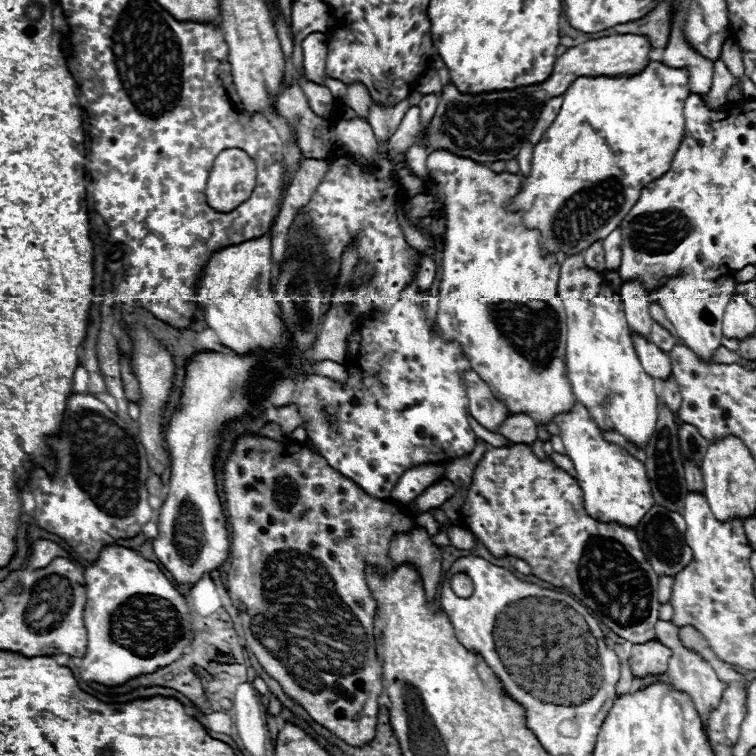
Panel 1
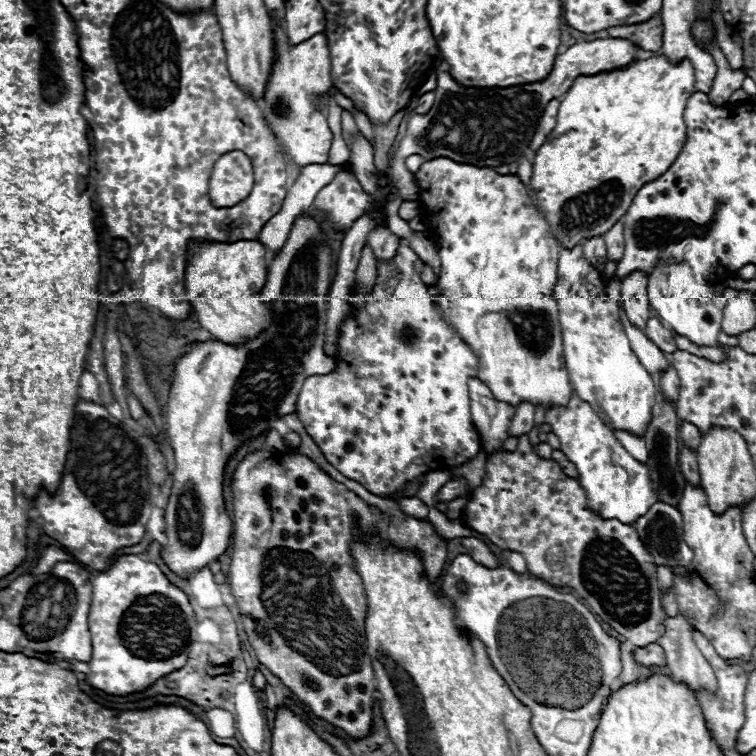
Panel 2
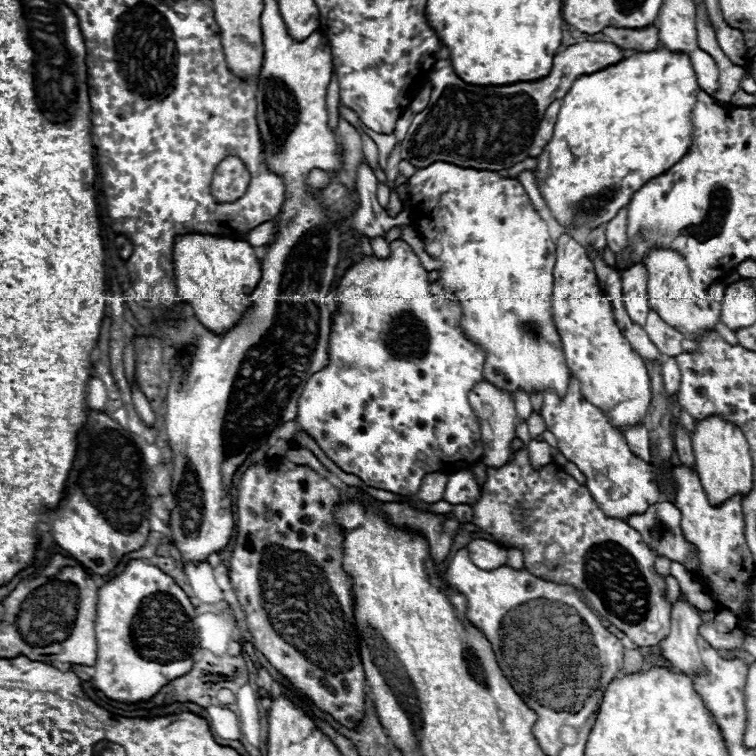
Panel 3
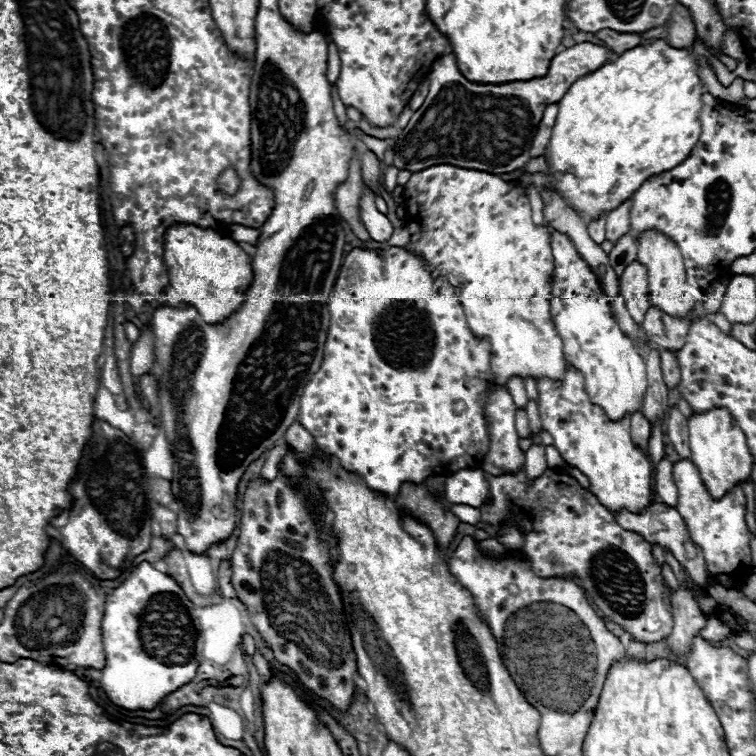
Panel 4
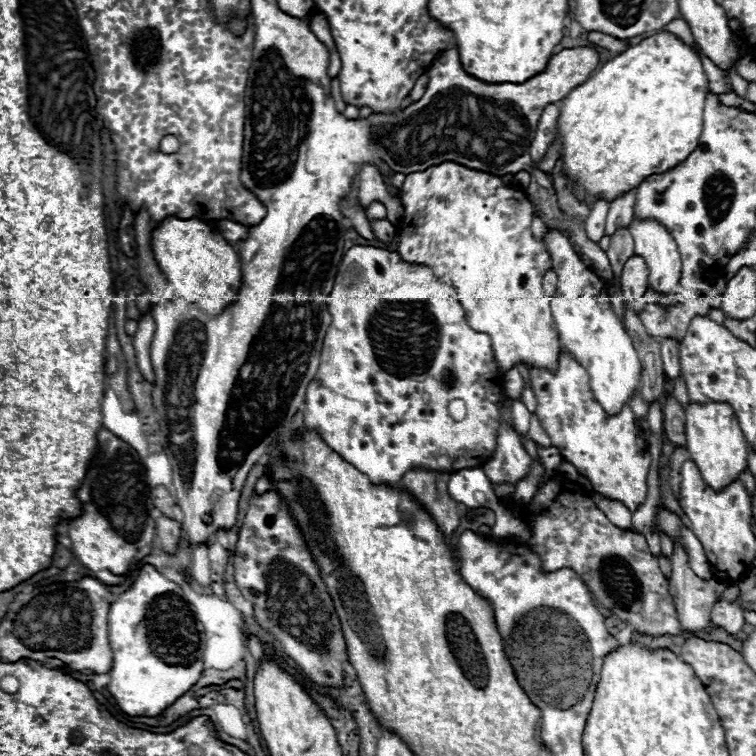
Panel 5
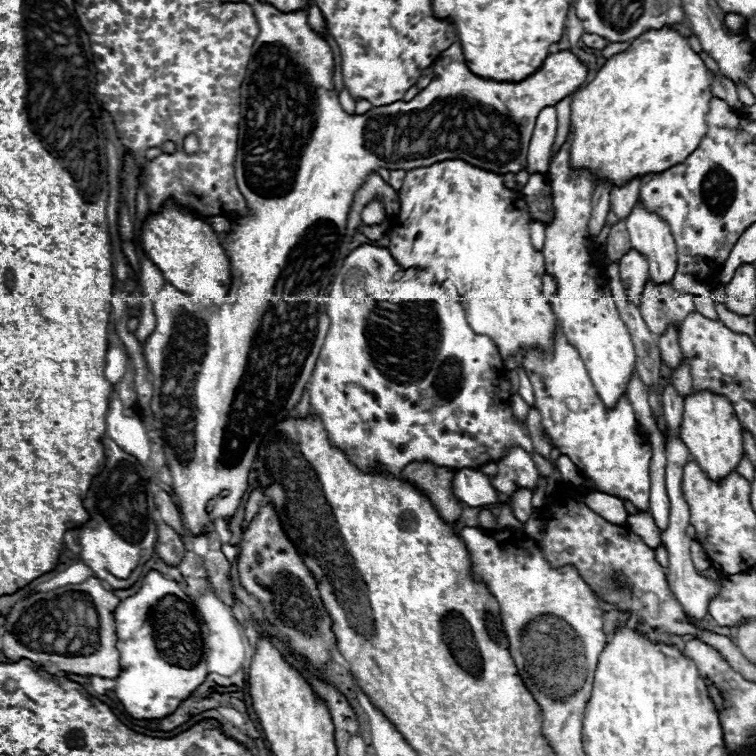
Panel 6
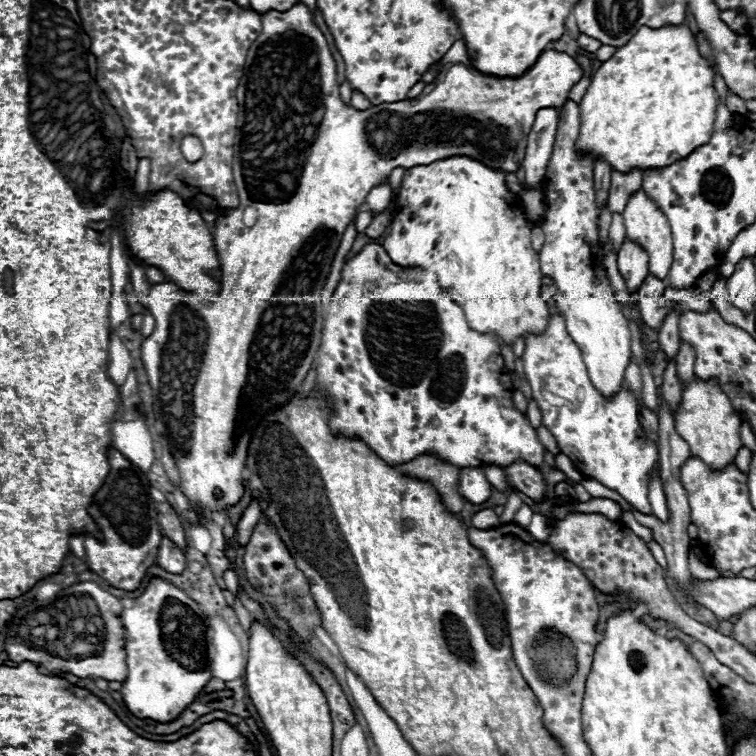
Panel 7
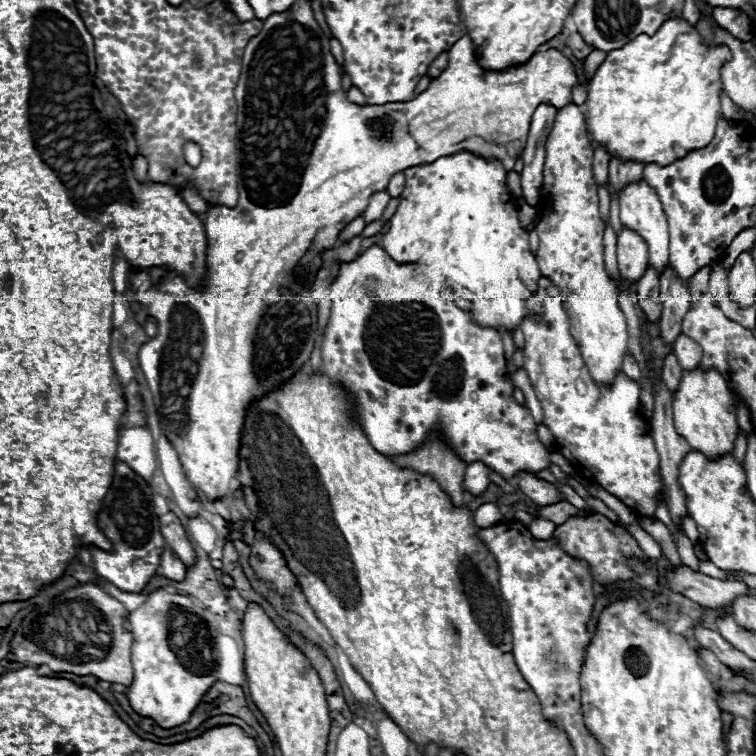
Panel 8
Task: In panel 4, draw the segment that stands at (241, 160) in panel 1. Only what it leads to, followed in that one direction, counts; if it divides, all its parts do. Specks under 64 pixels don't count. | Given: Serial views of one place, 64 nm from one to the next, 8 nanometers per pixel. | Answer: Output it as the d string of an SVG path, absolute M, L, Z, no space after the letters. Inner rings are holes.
M226 168L218 178L218 190L222 194L236 194L240 188L240 176L234 168Z

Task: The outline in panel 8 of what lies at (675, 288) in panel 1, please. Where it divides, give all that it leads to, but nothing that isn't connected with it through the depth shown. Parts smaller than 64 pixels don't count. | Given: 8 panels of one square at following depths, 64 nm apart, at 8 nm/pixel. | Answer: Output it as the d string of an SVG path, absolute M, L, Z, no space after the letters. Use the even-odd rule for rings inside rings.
M640 180L638 184L630 184L620 192L620 220L626 228L644 238L650 254L650 266L656 268L656 272L660 274L668 266L668 246L670 246L668 222L656 192L644 180Z

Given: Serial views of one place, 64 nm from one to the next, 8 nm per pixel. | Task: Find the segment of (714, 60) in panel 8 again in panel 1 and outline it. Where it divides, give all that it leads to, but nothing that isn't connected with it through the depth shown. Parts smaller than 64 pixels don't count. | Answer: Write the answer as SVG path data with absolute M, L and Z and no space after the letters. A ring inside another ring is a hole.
M650 62L640 74L636 76L618 76L618 78L608 78L608 76L598 76L598 78L586 78L580 76L576 78L568 90L564 92L564 104L562 110L558 112L556 120L546 128L544 136L540 138L540 142L532 148L532 162L530 162L530 174L522 178L522 186L520 192L510 200L508 210L512 212L522 212L522 222L526 228L536 228L540 232L540 246L544 252L550 254L580 254L582 250L586 250L588 246L592 246L598 240L604 240L612 230L616 230L620 226L620 222L624 220L624 216L628 214L628 210L638 202L642 188L656 180L660 174L664 174L670 166L672 154L676 152L676 146L680 146L680 138L684 136L684 116L682 116L682 108L686 98L690 96L688 90L688 72L684 68L670 68L662 62Z

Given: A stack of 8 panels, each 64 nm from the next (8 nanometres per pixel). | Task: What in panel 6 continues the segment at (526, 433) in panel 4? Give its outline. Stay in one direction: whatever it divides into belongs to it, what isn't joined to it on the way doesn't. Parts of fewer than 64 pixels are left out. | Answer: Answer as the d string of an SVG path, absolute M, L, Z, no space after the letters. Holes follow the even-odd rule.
M514 394L512 396L512 412L514 412L514 416L518 418L518 422L526 422L526 416L528 416L528 404L518 396L518 394Z

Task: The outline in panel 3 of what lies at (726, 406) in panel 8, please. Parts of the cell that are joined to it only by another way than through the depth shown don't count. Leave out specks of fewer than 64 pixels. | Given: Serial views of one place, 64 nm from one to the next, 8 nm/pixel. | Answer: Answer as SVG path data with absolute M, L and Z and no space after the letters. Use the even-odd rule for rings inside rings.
M720 416L706 418L704 422L696 422L696 432L692 436L692 450L696 458L696 472L702 482L702 488L708 494L712 506L720 506L728 498L736 494L748 494L752 490L752 458L748 450L748 442L744 434L724 422Z

